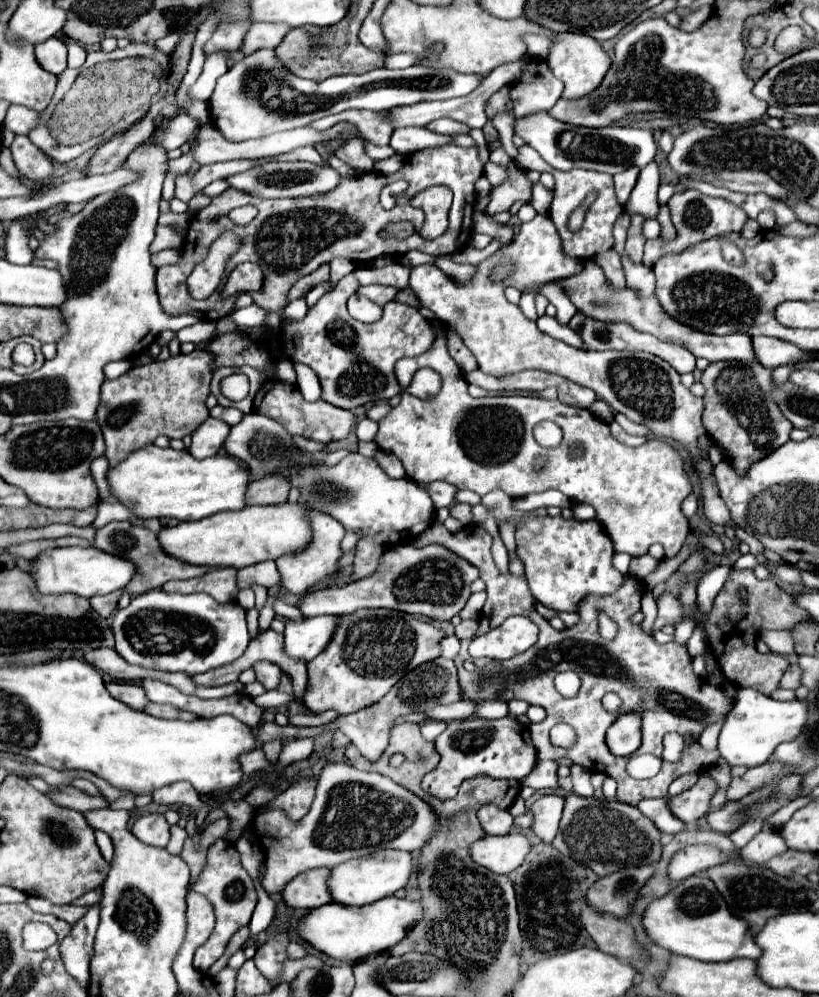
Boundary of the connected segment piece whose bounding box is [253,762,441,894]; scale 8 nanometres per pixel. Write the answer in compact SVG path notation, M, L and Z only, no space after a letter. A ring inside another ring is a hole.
M343 762L327 764L323 768L313 806L301 822L297 824L291 822L283 810L269 810L269 812L259 812L253 824L257 834L255 840L263 846L267 856L261 886L269 894L283 892L283 888L287 886L287 882L291 882L291 878L313 868L323 868L323 866L333 868L339 862L361 858L365 854L373 854L375 850L387 850L387 848L397 848L407 852L419 850L441 830L439 814L435 814L435 810L427 802L423 802L419 796L411 794L407 788L399 786L387 776L381 776L377 772L361 772Z

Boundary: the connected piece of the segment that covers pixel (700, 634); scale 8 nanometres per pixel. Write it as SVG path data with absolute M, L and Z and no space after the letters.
M695 626L695 632L693 632L693 636L689 638L689 642L687 642L689 656L691 656L691 658L695 658L697 654L705 652L705 648L707 648L707 640L705 640L705 628L703 628L703 626Z

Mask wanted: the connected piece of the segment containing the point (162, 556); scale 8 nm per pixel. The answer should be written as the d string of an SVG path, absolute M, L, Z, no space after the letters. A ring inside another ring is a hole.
M109 522L107 526L99 528L97 536L95 536L95 546L99 550L109 552L109 554L129 558L131 562L135 562L139 566L139 572L135 574L135 578L125 588L129 594L143 594L143 592L161 588L169 580L187 580L187 578L203 576L203 574L215 570L215 568L207 568L207 566L187 566L185 562L179 562L177 558L171 558L169 554L165 554L157 536L151 530L147 530L145 526L135 526L131 522Z

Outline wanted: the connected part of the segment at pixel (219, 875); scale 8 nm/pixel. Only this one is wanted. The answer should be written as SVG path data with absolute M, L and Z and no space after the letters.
M227 840L215 842L215 846L207 854L207 866L205 866L205 870L201 872L201 876L197 878L197 882L191 888L195 892L203 894L213 904L215 918L217 918L215 920L215 930L213 930L211 938L203 946L199 946L195 950L193 966L195 966L195 970L199 970L199 972L205 974L211 968L211 964L221 958L221 954L225 952L231 936L239 928L243 928L243 926L249 924L251 914L253 914L255 904L257 904L257 892L255 892L253 880L249 878L249 874L241 866L241 858L239 858L239 852L237 852L235 844L231 844Z

